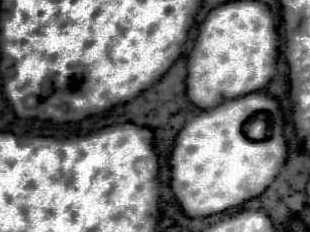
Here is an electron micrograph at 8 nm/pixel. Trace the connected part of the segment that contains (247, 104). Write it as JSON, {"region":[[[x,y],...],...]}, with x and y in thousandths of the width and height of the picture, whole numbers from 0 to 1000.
{"region":[[[816,397],[765,431],[732,431],[681,474],[648,474],[590,543],[552,664],[552,819],[603,931],[681,931],[842,845],[919,724],[926,603],[913,543],[894,543],[855,603],[803,603],[784,569],[810,491],[874,466],[881,431],[861,397]]]}

